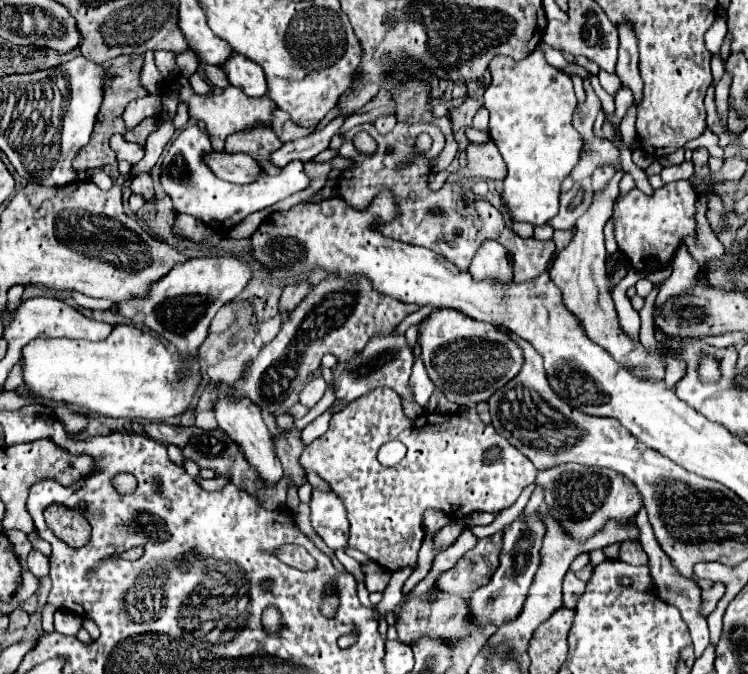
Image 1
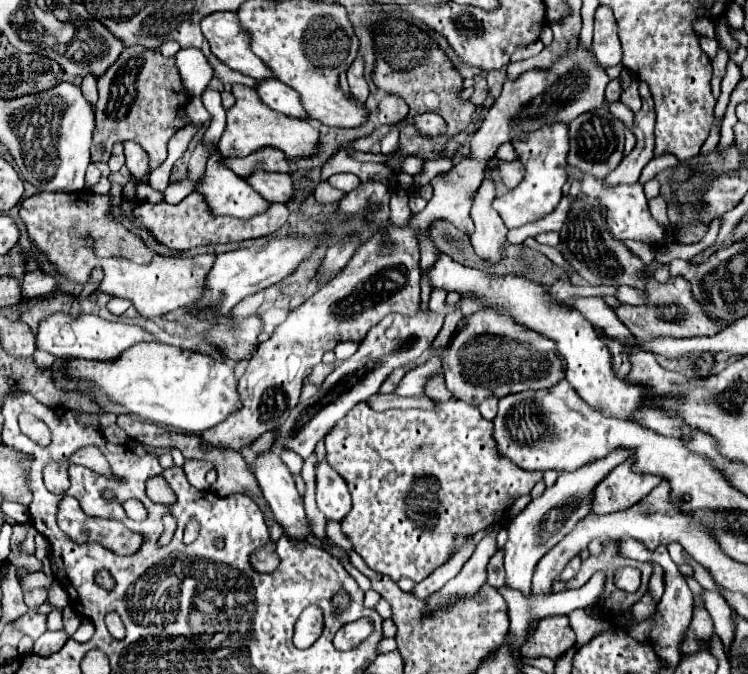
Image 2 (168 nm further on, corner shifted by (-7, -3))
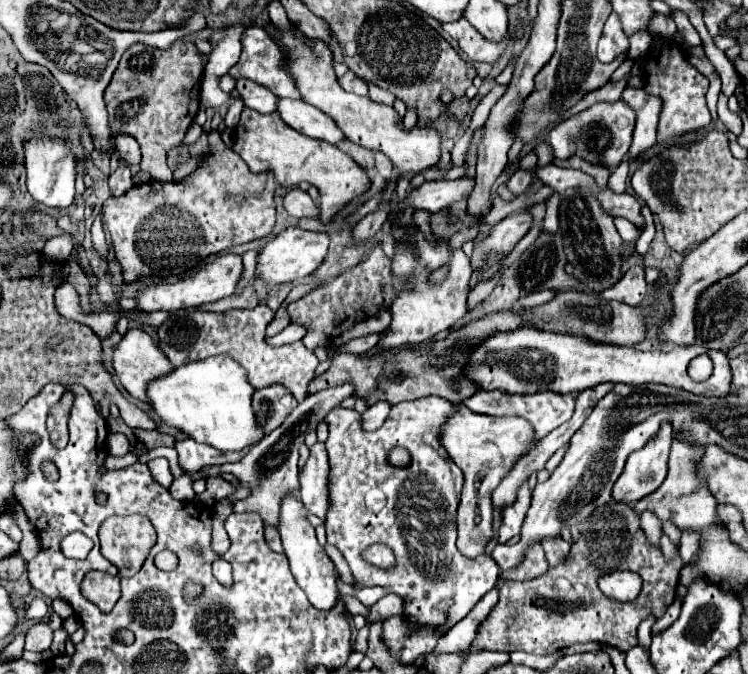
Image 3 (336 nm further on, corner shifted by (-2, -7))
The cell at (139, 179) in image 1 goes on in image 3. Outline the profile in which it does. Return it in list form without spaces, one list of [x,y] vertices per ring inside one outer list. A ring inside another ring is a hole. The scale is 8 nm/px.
[[[118,133],[114,139],[116,139],[116,149],[118,149],[118,153],[122,155],[122,159],[124,159],[128,165],[140,163],[140,145],[138,145],[138,141],[136,141],[132,135]]]

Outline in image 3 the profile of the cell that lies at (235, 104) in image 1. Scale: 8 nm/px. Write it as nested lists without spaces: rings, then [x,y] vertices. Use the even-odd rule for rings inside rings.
[[[250,107],[242,109],[240,121],[234,129],[234,153],[238,153],[252,173],[276,173],[276,181],[284,189],[296,187],[300,181],[314,185],[320,193],[322,203],[322,223],[328,225],[352,199],[366,193],[372,185],[368,173],[358,167],[358,163],[340,151],[336,145],[322,143],[300,131],[294,131],[290,125],[282,123],[278,113],[262,115]]]

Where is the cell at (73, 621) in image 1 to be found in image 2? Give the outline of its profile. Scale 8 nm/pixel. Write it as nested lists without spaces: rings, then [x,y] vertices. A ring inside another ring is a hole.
[[[45,631],[33,645],[33,653],[39,657],[47,657],[53,655],[55,651],[59,651],[59,647],[63,647],[63,643],[69,639],[67,631]]]

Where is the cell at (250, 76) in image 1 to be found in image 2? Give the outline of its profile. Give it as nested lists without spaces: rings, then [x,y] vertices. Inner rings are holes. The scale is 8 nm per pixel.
[[[273,77],[271,79],[261,79],[261,81],[257,81],[255,91],[257,91],[259,99],[265,105],[269,105],[271,109],[275,109],[279,113],[285,113],[285,115],[291,115],[291,117],[297,117],[297,119],[307,117],[307,113],[301,107],[299,93],[291,91],[291,87],[287,87],[279,79],[273,79]]]

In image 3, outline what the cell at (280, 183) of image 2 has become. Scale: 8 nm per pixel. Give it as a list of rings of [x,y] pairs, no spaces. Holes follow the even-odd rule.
[[[292,189],[284,197],[284,207],[296,219],[302,219],[302,217],[316,219],[316,217],[320,217],[320,207],[312,201],[312,197],[306,191],[300,191],[300,189]]]

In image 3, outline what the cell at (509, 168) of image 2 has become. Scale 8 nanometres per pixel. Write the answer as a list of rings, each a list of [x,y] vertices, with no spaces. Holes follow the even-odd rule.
[[[518,169],[518,171],[510,177],[510,181],[508,181],[508,189],[510,189],[514,195],[522,195],[534,181],[536,181],[536,179],[534,179],[534,175],[532,175],[530,171]]]

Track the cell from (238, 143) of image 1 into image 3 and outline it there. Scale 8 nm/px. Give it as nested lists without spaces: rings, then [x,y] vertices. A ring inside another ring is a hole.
[[[218,131],[208,135],[210,139],[210,153],[206,155],[206,163],[194,171],[184,183],[162,183],[162,181],[146,181],[134,185],[122,197],[110,197],[102,207],[102,221],[110,231],[112,245],[116,251],[116,259],[122,267],[124,283],[136,283],[144,277],[170,277],[170,275],[184,275],[188,269],[198,265],[204,257],[220,253],[232,245],[242,245],[254,239],[268,237],[274,229],[276,221],[276,203],[274,191],[276,183],[272,173],[270,175],[252,175],[232,149],[228,149]]]

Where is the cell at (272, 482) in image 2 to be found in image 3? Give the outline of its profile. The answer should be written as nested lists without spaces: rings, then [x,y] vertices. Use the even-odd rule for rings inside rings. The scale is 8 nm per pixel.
[[[286,497],[282,501],[282,513],[280,513],[280,537],[282,537],[282,545],[284,545],[284,553],[290,561],[290,569],[292,575],[296,579],[296,583],[304,589],[304,593],[308,595],[308,601],[320,609],[320,611],[330,611],[334,609],[334,603],[338,603],[340,591],[336,585],[336,567],[330,561],[330,557],[326,555],[324,547],[318,545],[318,539],[314,535],[314,527],[306,521],[306,513],[302,507],[300,499],[292,499]]]

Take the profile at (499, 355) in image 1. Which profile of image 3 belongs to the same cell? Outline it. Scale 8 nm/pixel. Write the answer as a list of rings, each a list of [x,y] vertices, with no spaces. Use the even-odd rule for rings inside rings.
[[[516,329],[510,333],[496,333],[490,339],[486,339],[472,355],[470,355],[470,363],[466,367],[464,373],[468,379],[476,381],[480,385],[480,389],[502,389],[508,393],[536,393],[536,391],[560,391],[560,393],[576,393],[576,391],[584,391],[588,387],[594,387],[598,383],[630,383],[630,385],[642,385],[642,383],[662,383],[662,385],[670,385],[670,387],[678,387],[684,391],[690,391],[694,395],[706,395],[706,397],[726,397],[730,395],[732,387],[730,387],[730,379],[732,379],[732,371],[728,365],[728,357],[724,355],[724,351],[718,349],[708,349],[702,345],[692,345],[692,347],[674,347],[668,353],[660,351],[660,349],[652,349],[652,351],[640,351],[636,347],[618,347],[618,345],[610,345],[610,343],[600,343],[600,341],[592,341],[586,337],[572,337],[572,335],[558,335],[558,333],[550,333],[550,331],[534,331],[534,329]],[[706,353],[712,363],[714,363],[714,371],[710,375],[710,379],[696,383],[690,379],[688,375],[688,363],[696,357]]]

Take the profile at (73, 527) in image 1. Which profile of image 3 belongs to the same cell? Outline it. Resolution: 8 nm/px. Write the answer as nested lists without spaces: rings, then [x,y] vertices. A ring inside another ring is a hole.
[[[144,515],[108,517],[98,535],[102,555],[120,569],[120,575],[126,577],[140,571],[156,539],[154,527]]]

